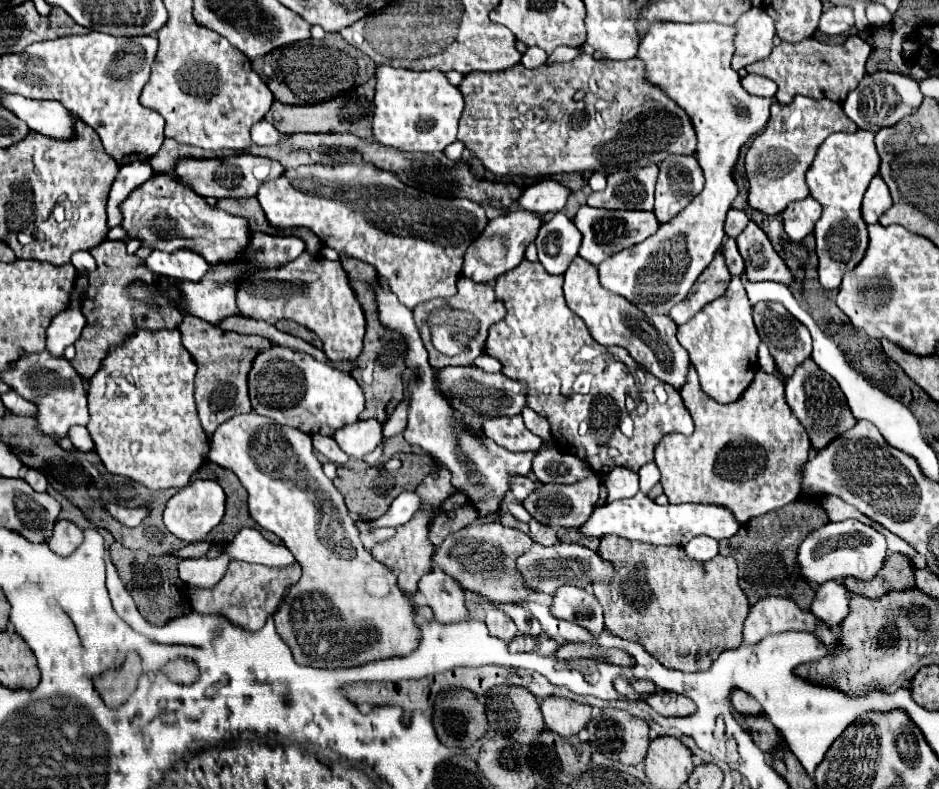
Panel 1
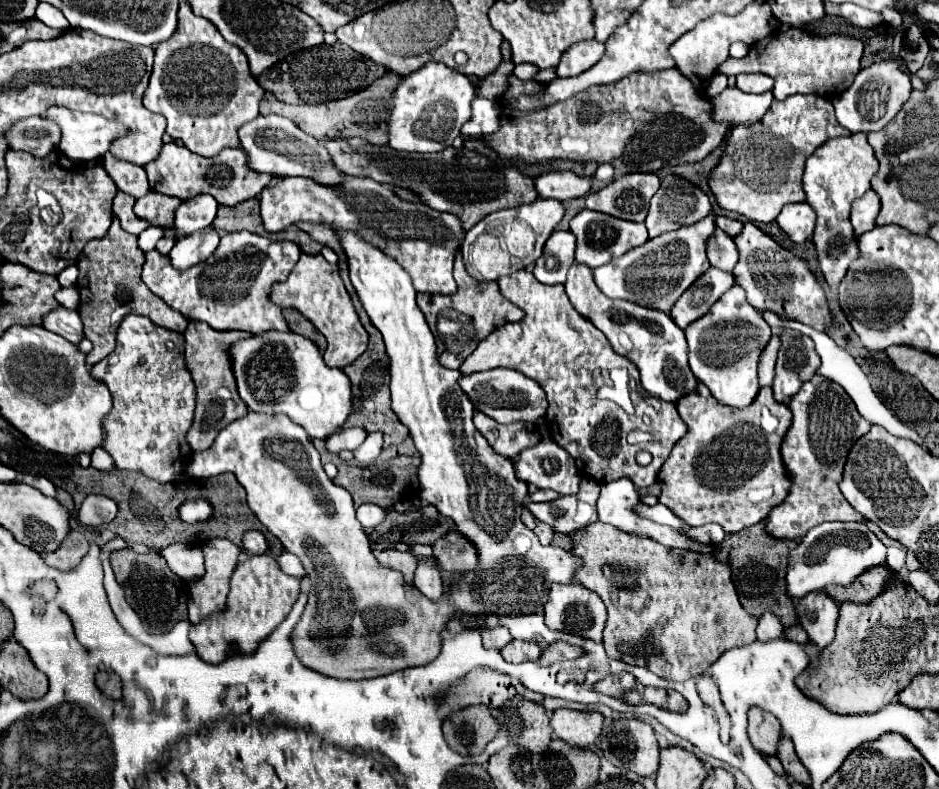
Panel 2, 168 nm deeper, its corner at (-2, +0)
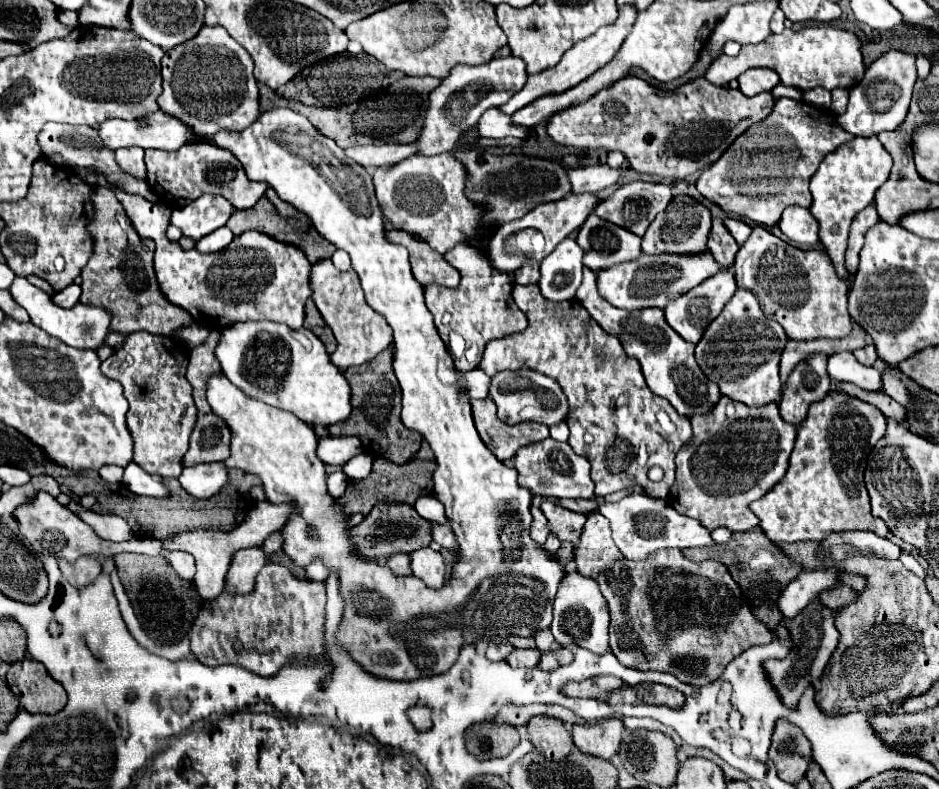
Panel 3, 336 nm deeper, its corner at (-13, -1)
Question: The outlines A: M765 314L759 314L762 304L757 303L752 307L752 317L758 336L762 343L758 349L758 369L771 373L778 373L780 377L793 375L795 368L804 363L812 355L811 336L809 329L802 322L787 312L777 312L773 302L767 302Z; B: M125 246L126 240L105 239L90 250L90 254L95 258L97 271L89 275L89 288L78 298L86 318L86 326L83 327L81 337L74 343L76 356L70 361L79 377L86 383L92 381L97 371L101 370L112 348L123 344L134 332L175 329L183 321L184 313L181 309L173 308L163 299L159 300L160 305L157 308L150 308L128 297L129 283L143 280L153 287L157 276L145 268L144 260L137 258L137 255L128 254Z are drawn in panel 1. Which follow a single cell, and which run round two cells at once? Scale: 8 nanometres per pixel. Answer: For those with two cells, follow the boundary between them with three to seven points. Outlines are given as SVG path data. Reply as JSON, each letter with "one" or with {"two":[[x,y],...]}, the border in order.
{"A":{"two":[[762,343],[767,347],[774,360],[776,372]]},"B":"one"}

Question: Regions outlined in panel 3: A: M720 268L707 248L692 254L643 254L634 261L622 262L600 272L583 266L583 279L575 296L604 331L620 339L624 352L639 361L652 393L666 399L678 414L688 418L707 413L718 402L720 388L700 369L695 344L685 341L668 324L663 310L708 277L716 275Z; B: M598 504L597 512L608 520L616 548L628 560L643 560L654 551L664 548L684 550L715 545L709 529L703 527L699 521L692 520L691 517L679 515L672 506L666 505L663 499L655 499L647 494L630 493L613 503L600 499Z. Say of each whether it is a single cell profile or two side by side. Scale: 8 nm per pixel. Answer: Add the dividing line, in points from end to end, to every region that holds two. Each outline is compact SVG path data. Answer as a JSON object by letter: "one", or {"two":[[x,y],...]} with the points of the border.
{"A":{"two":[[597,272],[597,290],[611,304],[627,309],[659,307],[662,310]]},"B":"one"}

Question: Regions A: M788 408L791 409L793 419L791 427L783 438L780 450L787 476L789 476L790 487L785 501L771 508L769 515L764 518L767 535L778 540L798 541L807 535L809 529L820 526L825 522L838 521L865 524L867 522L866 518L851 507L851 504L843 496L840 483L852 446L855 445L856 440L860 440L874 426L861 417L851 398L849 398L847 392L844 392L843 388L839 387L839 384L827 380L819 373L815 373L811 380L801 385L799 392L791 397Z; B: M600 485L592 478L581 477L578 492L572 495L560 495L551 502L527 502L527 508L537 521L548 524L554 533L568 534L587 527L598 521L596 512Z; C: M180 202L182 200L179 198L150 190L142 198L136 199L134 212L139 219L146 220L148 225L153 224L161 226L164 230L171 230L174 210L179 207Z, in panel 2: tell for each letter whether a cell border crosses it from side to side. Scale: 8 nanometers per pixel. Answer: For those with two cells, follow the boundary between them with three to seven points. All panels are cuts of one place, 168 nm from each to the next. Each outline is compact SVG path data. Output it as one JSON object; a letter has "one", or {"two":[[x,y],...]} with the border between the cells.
{"A":"one","B":"one","C":"one"}

